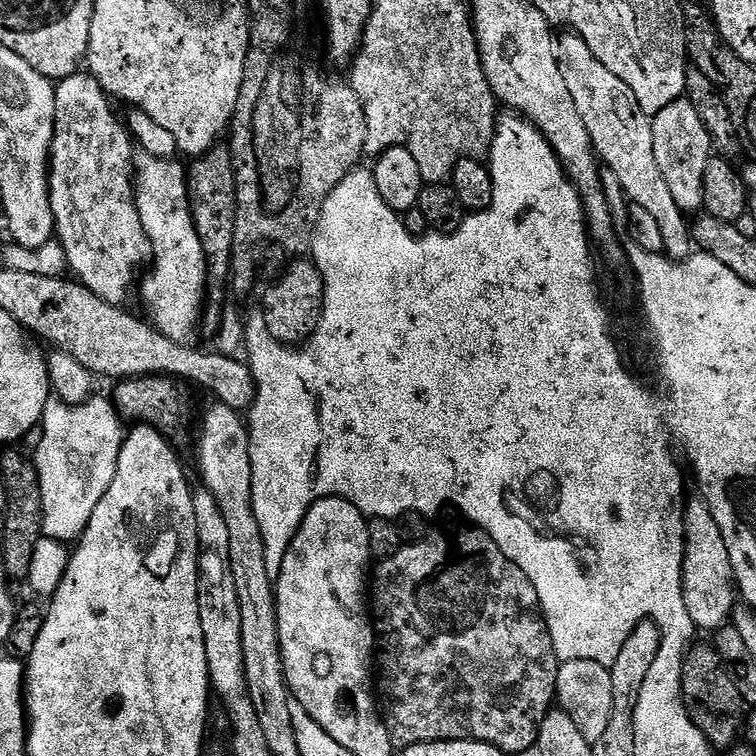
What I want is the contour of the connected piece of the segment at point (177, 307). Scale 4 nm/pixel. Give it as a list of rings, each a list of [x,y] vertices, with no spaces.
[[[137,155],[134,160],[134,187],[136,210],[148,241],[152,243],[152,261],[147,269],[148,277],[139,285],[140,296],[146,307],[152,311],[151,323],[166,338],[179,344],[188,344],[200,324],[200,307],[204,304],[204,284],[209,283],[208,259],[204,256],[198,230],[194,226],[192,207],[188,205],[188,178],[185,165],[176,164],[175,159],[163,160],[153,156]]]

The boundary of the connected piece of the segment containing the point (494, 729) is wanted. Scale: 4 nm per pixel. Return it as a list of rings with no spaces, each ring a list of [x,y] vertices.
[[[475,526],[463,527],[457,532],[444,532],[441,536],[432,534],[425,539],[405,543],[388,560],[379,561],[371,573],[370,615],[378,637],[378,704],[382,709],[382,719],[397,749],[415,744],[433,744],[439,740],[477,740],[505,754],[528,752],[531,748],[533,751],[540,739],[540,724],[554,704],[556,679],[562,662],[556,656],[548,623],[538,602],[538,590],[534,590],[530,578],[526,578],[519,566],[510,562],[502,550],[498,550],[498,542],[494,542],[490,534]]]

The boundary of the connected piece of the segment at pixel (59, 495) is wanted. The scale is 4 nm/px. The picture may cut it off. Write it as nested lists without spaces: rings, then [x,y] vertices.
[[[96,394],[81,404],[49,399],[39,429],[40,445],[34,455],[42,490],[44,536],[47,539],[76,542],[86,530],[94,514],[94,506],[102,502],[102,494],[110,490],[110,482],[114,482],[114,474],[118,470],[118,454],[126,435],[120,424],[122,417],[109,397],[107,400]]]

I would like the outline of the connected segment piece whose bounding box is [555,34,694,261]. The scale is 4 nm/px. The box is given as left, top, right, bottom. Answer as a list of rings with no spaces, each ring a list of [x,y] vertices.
[[[564,34],[555,41],[558,70],[562,70],[562,79],[574,97],[574,106],[578,106],[578,114],[582,114],[582,122],[592,139],[592,147],[602,161],[603,167],[614,174],[625,197],[631,203],[642,206],[658,222],[658,230],[662,230],[663,255],[670,260],[686,260],[693,255],[692,229],[689,217],[674,202],[670,190],[666,186],[666,178],[662,178],[662,170],[658,170],[658,162],[654,162],[654,134],[652,122],[638,106],[630,86],[610,74],[594,54],[590,54],[590,46],[582,42],[575,34]]]

